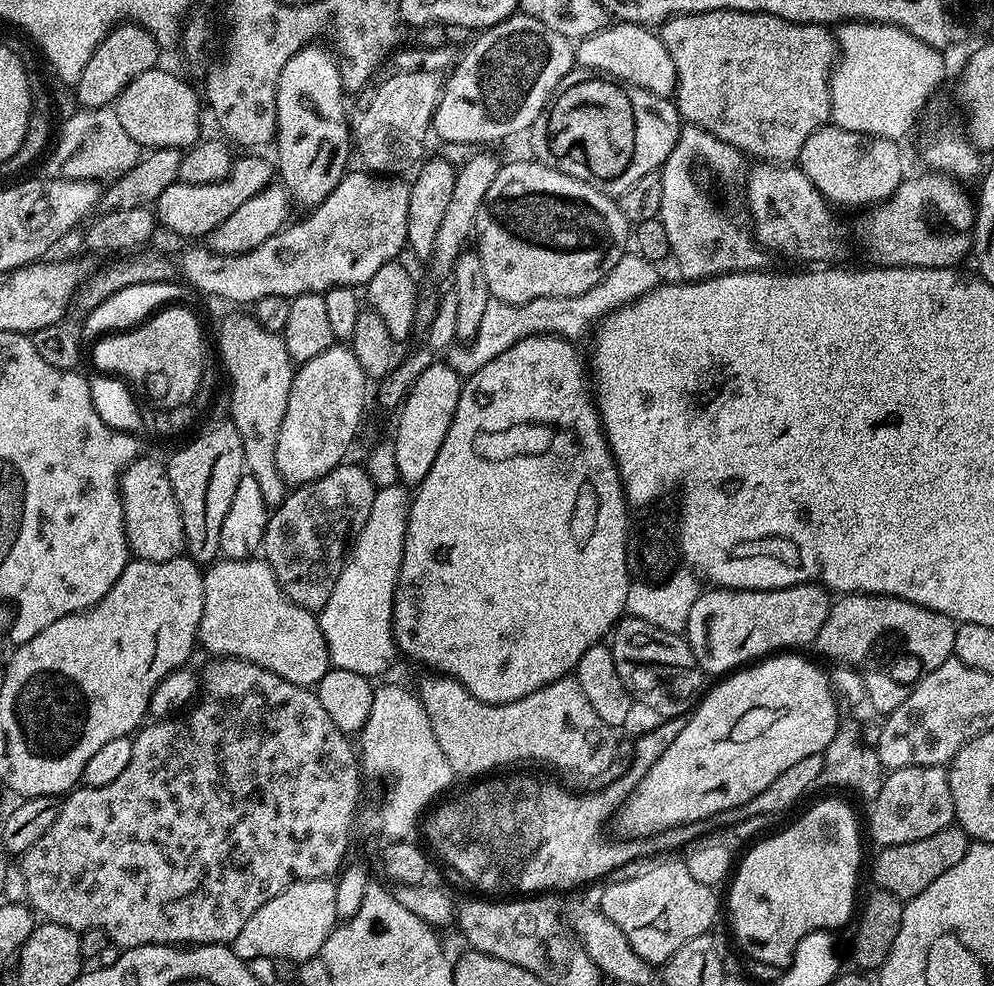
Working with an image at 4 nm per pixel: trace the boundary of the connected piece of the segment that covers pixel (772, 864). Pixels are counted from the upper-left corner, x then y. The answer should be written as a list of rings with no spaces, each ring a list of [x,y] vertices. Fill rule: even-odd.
[[[820,800],[813,808],[806,809],[789,828],[761,844],[753,843],[744,852],[749,851],[741,864],[739,861],[730,880],[728,912],[732,915],[732,932],[750,959],[783,970],[794,958],[798,944],[811,932],[839,930],[848,919],[853,919],[858,908],[856,883],[860,880],[860,832],[862,836],[861,821],[860,824],[856,821],[856,812],[846,801]]]

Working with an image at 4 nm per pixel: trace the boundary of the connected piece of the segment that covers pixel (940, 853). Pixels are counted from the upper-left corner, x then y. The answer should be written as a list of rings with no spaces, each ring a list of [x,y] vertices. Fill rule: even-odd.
[[[958,826],[938,830],[938,834],[930,834],[930,838],[918,838],[918,842],[906,842],[889,848],[881,847],[872,864],[872,876],[876,879],[875,887],[881,892],[894,894],[902,902],[913,900],[934,878],[946,874],[950,866],[958,866],[962,858],[966,858],[970,838]]]

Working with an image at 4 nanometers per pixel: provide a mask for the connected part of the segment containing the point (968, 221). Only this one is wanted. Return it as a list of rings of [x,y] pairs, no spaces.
[[[924,170],[921,176],[909,175],[880,204],[873,204],[852,224],[852,236],[868,251],[873,265],[886,268],[955,268],[963,265],[964,255],[972,252],[972,233],[976,227],[976,204],[968,197],[961,181],[943,173]]]

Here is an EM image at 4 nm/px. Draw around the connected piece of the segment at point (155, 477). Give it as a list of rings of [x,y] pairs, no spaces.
[[[144,454],[135,460],[120,475],[120,497],[124,511],[124,536],[128,539],[128,551],[135,559],[166,562],[185,551],[182,514],[163,459],[155,460]]]

